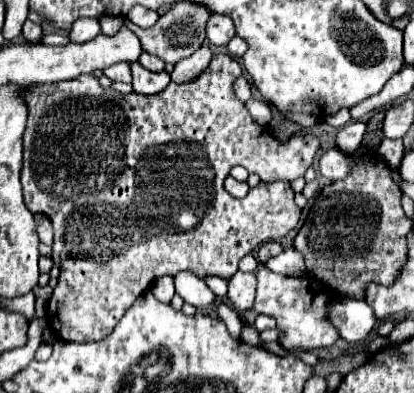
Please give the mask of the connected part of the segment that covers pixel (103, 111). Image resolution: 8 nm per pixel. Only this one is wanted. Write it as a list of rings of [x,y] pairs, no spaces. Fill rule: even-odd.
[[[214,53],[208,69],[198,79],[194,79],[190,83],[170,81],[168,87],[156,95],[138,95],[138,93],[118,95],[114,89],[104,89],[92,73],[90,75],[86,73],[86,75],[72,79],[70,91],[58,89],[58,83],[50,85],[52,93],[48,93],[48,87],[44,87],[44,91],[42,91],[42,87],[26,91],[26,95],[22,97],[22,101],[28,109],[26,139],[24,139],[22,189],[24,189],[26,207],[32,213],[48,215],[54,225],[52,261],[54,261],[54,265],[58,265],[60,277],[58,277],[58,285],[54,289],[54,295],[48,301],[48,321],[60,339],[86,343],[86,341],[100,341],[100,339],[108,337],[112,333],[112,329],[116,327],[116,323],[120,321],[120,317],[124,315],[124,311],[138,299],[138,295],[142,295],[150,287],[150,283],[154,279],[158,279],[162,275],[176,275],[178,271],[192,271],[200,279],[216,275],[216,277],[222,277],[228,281],[238,271],[238,261],[244,255],[252,253],[258,245],[272,241],[272,239],[278,239],[278,237],[286,235],[290,229],[294,229],[294,225],[298,223],[298,217],[300,217],[300,207],[294,203],[294,191],[290,187],[290,181],[278,181],[278,179],[304,177],[306,169],[312,165],[312,159],[320,147],[318,139],[312,135],[304,135],[304,137],[294,135],[286,143],[280,143],[270,135],[270,131],[266,127],[260,127],[258,123],[254,123],[248,109],[234,95],[234,89],[232,89],[234,79],[240,75],[242,75],[242,65],[232,55]],[[236,165],[246,167],[250,173],[258,173],[262,179],[260,185],[250,189],[244,199],[236,199],[224,189],[224,179],[230,175],[230,169]]]

